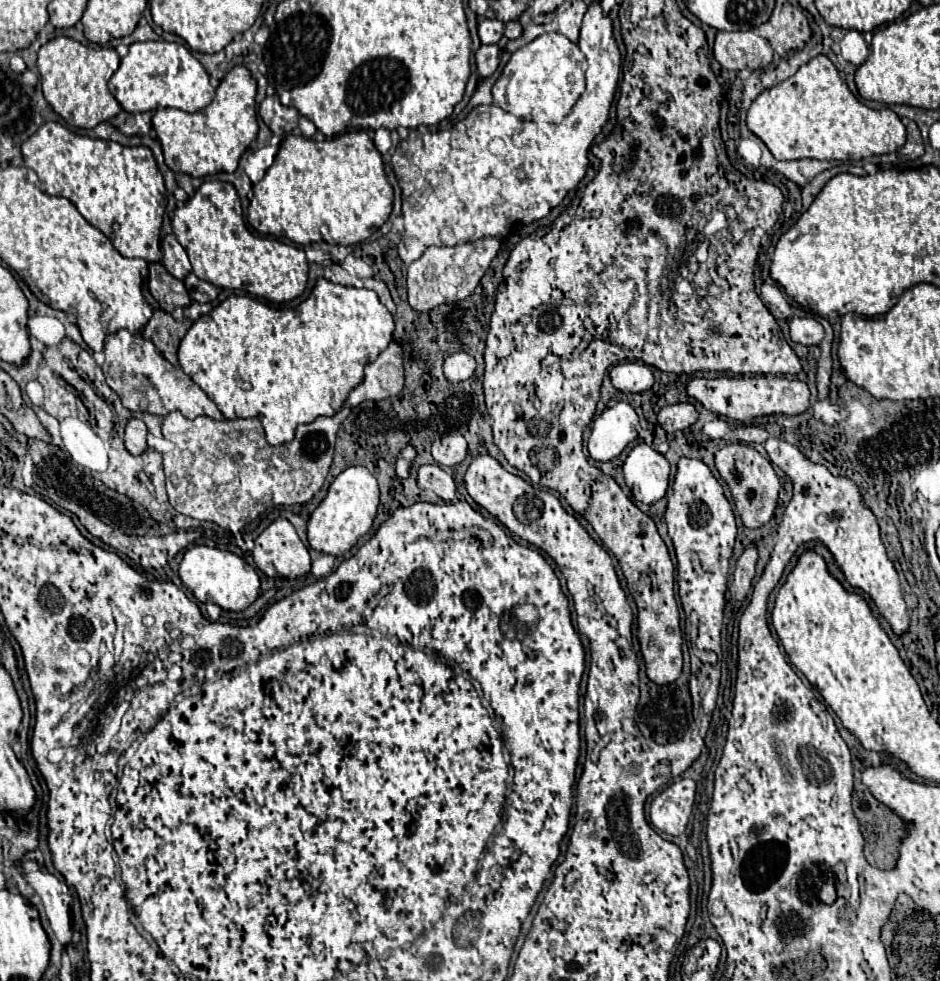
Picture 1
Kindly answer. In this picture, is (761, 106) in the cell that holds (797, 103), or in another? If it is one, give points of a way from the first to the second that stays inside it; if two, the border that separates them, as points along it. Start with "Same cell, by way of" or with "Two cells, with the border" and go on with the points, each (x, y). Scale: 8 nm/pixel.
Same cell, by way of (763, 110)

